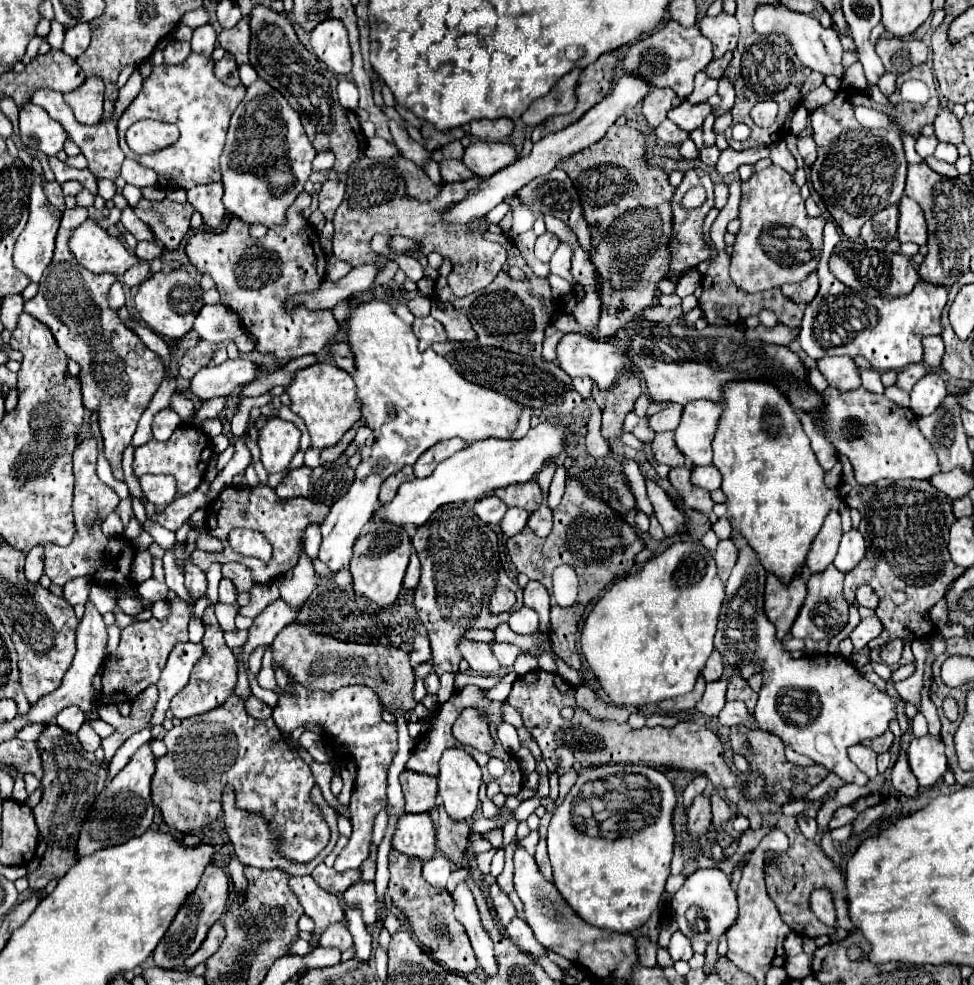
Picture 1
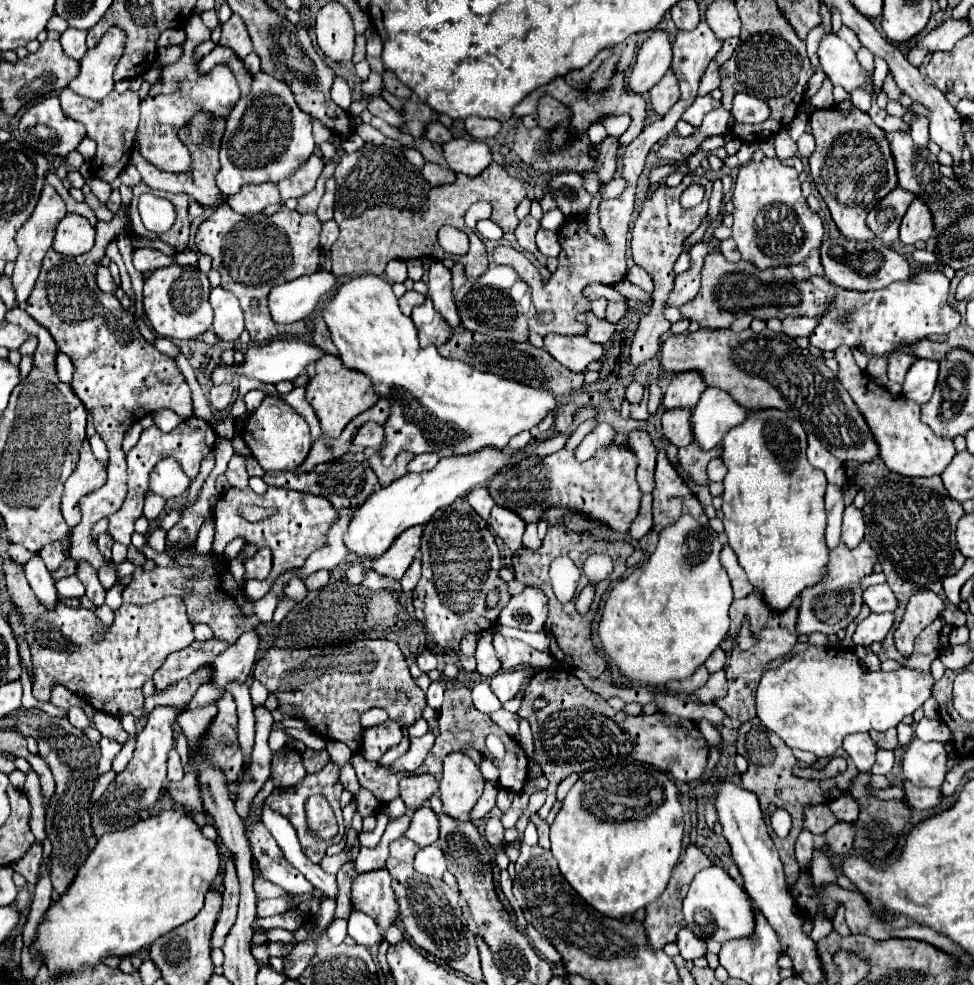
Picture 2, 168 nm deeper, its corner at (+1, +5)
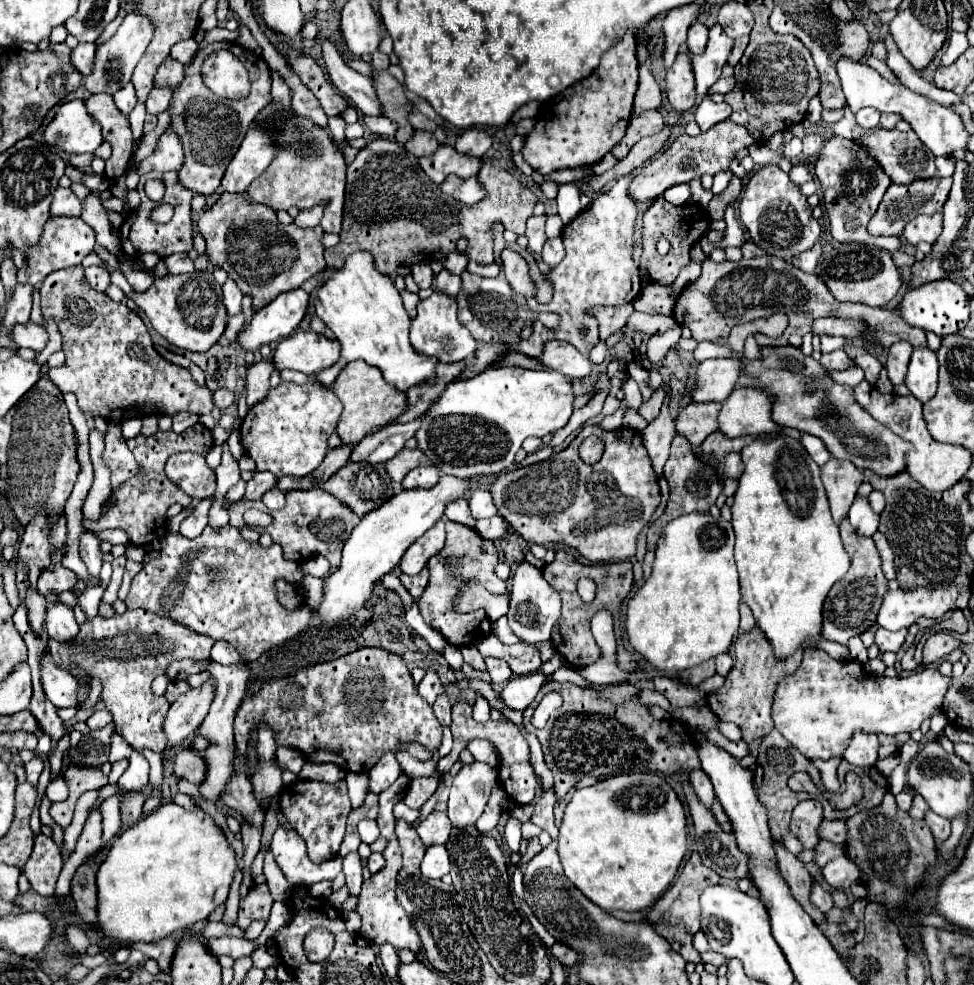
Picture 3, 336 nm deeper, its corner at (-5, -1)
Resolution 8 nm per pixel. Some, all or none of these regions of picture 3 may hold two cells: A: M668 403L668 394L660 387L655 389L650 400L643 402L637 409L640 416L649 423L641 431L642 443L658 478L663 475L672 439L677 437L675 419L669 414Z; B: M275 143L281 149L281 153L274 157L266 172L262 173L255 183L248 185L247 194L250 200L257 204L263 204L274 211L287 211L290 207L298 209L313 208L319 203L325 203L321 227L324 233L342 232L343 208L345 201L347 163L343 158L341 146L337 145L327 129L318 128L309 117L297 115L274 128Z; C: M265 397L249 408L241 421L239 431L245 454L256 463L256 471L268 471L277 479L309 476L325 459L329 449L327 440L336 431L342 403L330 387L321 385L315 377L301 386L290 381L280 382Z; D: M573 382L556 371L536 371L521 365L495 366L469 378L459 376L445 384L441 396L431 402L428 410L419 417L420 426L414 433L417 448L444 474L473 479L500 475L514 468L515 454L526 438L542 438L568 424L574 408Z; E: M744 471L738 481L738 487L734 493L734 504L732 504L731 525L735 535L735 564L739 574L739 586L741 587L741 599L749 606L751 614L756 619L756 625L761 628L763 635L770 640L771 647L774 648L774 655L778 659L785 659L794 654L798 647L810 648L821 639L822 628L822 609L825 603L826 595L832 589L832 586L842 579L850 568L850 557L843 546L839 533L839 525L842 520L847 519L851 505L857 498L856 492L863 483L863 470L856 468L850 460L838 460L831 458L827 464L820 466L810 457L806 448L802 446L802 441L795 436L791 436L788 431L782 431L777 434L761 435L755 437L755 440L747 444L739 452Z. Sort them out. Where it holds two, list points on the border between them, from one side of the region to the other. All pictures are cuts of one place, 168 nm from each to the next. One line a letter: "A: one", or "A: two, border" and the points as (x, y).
A: two, border (667, 395), (662, 402), (658, 415), (649, 423)
B: one
C: one
D: one
E: two, border (821, 467), (820, 478), (827, 497), (830, 513), (838, 525)

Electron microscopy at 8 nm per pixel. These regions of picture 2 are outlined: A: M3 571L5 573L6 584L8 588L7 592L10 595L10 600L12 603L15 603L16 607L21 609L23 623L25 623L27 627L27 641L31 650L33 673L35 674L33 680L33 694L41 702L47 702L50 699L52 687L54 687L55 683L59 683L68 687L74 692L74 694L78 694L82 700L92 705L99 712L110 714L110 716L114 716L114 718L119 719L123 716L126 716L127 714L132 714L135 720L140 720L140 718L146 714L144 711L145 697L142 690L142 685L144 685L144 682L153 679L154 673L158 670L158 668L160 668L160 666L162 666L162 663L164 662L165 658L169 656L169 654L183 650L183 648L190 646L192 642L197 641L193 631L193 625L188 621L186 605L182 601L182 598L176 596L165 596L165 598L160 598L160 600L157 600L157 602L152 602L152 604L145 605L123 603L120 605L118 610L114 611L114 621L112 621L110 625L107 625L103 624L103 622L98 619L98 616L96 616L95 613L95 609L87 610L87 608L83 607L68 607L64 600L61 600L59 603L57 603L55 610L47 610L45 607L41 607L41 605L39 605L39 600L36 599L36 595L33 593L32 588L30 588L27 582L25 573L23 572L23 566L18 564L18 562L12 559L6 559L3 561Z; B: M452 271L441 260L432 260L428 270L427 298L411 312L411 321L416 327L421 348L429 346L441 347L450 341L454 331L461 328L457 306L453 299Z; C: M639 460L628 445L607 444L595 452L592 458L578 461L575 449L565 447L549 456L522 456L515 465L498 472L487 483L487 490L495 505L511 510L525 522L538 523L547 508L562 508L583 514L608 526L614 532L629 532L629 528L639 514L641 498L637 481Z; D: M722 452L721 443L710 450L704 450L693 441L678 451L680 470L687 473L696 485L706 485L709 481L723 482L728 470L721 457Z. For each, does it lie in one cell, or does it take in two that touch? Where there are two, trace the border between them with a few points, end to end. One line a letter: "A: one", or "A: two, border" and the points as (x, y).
A: one
B: two, border (427, 298), (431, 300), (434, 308), (455, 329)
C: one
D: two, border (720, 457), (714, 457), (707, 464), (706, 474), (709, 480)

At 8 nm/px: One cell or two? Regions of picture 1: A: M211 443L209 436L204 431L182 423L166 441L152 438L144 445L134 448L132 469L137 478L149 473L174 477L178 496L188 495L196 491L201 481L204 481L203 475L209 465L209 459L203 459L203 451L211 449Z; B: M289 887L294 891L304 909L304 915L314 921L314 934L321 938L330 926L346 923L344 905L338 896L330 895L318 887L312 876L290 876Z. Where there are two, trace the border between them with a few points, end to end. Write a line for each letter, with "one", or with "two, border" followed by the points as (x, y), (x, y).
A: one
B: one

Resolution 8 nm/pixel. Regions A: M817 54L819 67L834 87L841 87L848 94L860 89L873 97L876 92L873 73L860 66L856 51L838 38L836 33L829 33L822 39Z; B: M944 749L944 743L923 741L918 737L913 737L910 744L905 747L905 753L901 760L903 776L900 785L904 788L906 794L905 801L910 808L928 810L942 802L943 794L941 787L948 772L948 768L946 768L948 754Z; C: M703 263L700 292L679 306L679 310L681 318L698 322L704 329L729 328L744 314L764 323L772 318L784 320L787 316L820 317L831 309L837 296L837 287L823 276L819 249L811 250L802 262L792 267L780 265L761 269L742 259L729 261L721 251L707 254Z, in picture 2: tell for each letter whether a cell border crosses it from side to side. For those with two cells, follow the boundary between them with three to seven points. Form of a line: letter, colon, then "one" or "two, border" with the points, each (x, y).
A: one
B: two, border (902, 780), (908, 780), (919, 787), (929, 786), (940, 789)
C: two, border (789, 267), (788, 269), (798, 278), (808, 278), (817, 274), (822, 275)

